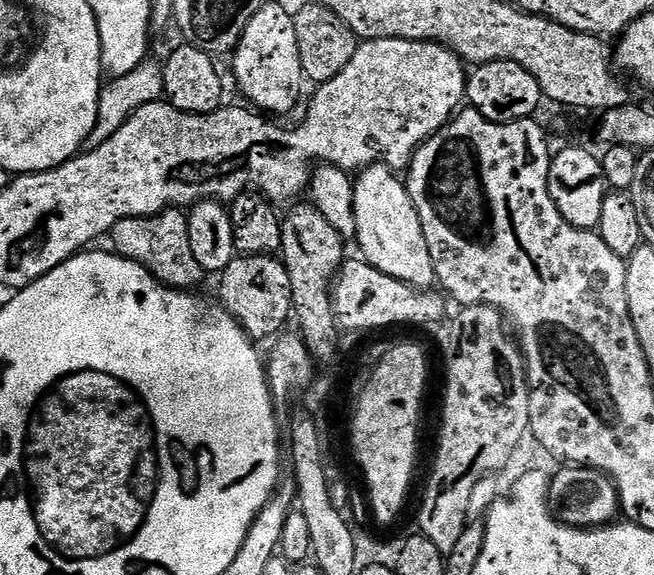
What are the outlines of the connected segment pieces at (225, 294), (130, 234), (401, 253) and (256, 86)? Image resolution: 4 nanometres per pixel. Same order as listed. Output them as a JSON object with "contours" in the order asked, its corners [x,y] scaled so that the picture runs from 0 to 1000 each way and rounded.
{"contours":[[[[362,443],[361,450],[352,456],[352,463],[346,463],[343,471],[335,475],[333,487],[336,487],[335,527],[367,562],[373,579],[387,595],[410,590],[414,593],[430,576],[427,570],[448,548],[443,477],[433,450],[420,443]]],[[[258,358],[239,376],[213,376],[203,383],[188,383],[171,395],[170,417],[176,443],[211,456],[237,487],[257,501],[300,504],[315,485],[313,470],[303,463],[303,449],[297,449],[297,435],[291,428],[286,367]]],[[[576,282],[543,308],[538,322],[544,381],[541,417],[550,423],[549,443],[566,463],[636,503],[654,504],[667,494],[657,428],[651,428],[651,407],[645,407],[645,386],[624,336],[624,322],[606,306],[610,304],[593,287]]],[[[404,5],[394,17],[394,24],[388,24],[388,31],[382,31],[367,68],[367,78],[361,82],[353,104],[355,125],[361,130],[361,146],[373,158],[375,170],[381,174],[375,176],[381,183],[410,198],[440,195],[451,184],[453,172],[459,167],[459,144],[466,144],[468,134],[456,94],[456,59],[450,52],[450,28],[445,19],[439,21],[428,7]]]]}

